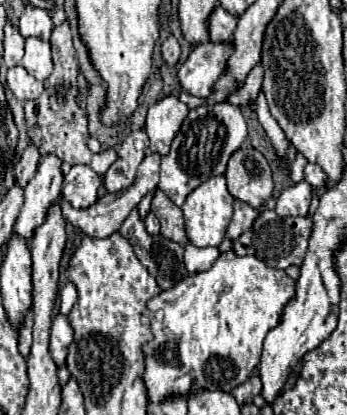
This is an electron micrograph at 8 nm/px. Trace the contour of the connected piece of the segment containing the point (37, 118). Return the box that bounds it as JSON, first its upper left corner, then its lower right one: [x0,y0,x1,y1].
[25,21,121,177]

